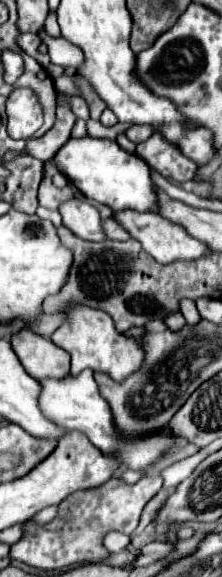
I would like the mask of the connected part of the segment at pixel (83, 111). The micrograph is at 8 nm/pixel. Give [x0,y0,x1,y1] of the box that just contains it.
[70,97,90,121]

